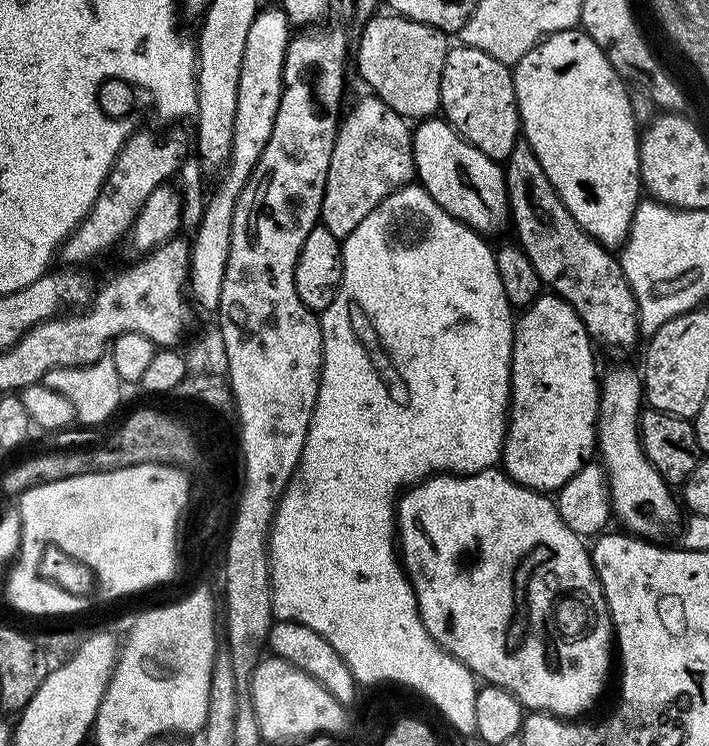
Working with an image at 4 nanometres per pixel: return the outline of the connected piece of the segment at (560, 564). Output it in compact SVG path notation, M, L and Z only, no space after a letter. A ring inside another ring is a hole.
M487 468L472 476L437 474L413 484L399 497L396 506L398 556L408 573L408 581L418 602L418 610L426 630L450 655L458 658L485 685L504 688L520 703L521 708L533 712L548 712L561 718L580 718L596 704L596 699L608 684L608 675L614 672L614 629L612 615L592 565L589 545L562 522L555 503L545 493L535 492L515 484L503 471Z

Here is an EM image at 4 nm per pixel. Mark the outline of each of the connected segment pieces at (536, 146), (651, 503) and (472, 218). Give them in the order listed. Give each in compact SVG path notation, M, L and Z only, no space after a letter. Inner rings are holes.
M576 28L554 32L535 44L515 64L512 81L516 87L522 136L534 154L538 154L538 162L542 162L542 170L546 170L546 178L550 178L566 210L574 214L582 230L589 232L601 244L623 245L628 238L636 206L642 199L638 125L631 113L625 81L587 32Z
M612 368L605 376L603 373L600 384L598 456L601 456L599 459L608 478L612 516L620 519L631 535L660 538L656 536L662 535L675 522L682 508L677 497L676 500L672 497L673 489L660 477L644 453L638 427L643 400L642 376L637 369L635 372L632 368Z
M429 118L419 121L412 128L412 153L416 167L415 179L456 220L469 224L475 232L489 234L500 232L510 220L508 191L504 181L504 169L491 160L482 150L466 142L447 120Z

